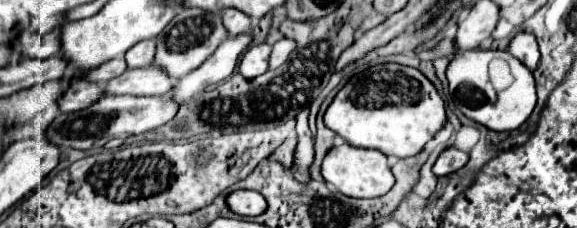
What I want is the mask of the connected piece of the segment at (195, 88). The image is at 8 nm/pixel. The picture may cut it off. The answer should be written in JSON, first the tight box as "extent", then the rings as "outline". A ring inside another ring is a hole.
{"extent":[172,32,254,102],"outline":[[[252,32],[226,38],[200,68],[178,80],[176,88],[172,90],[176,100],[184,102],[192,92],[200,92],[206,86],[220,84],[222,80],[232,76],[238,66],[240,54],[252,44],[252,38],[254,38]]]}

